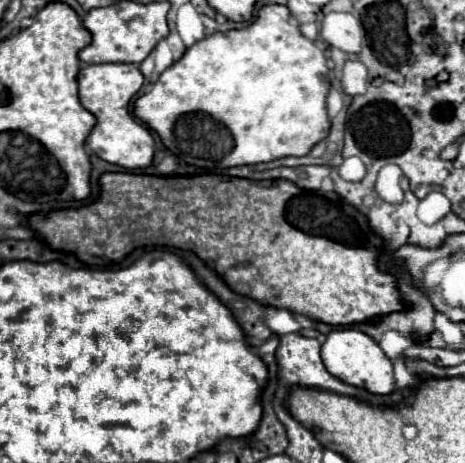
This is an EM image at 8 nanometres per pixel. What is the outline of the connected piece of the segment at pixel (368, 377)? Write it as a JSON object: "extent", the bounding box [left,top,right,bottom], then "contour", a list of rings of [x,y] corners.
{"extent":[322,327,394,395],"contour":[[[350,327],[332,329],[326,335],[326,341],[322,343],[322,361],[334,377],[346,381],[348,385],[364,387],[370,393],[378,393],[378,395],[390,395],[394,391],[394,377],[392,377],[394,369],[390,359],[384,355],[384,351],[370,335],[358,329],[350,329]]]}

